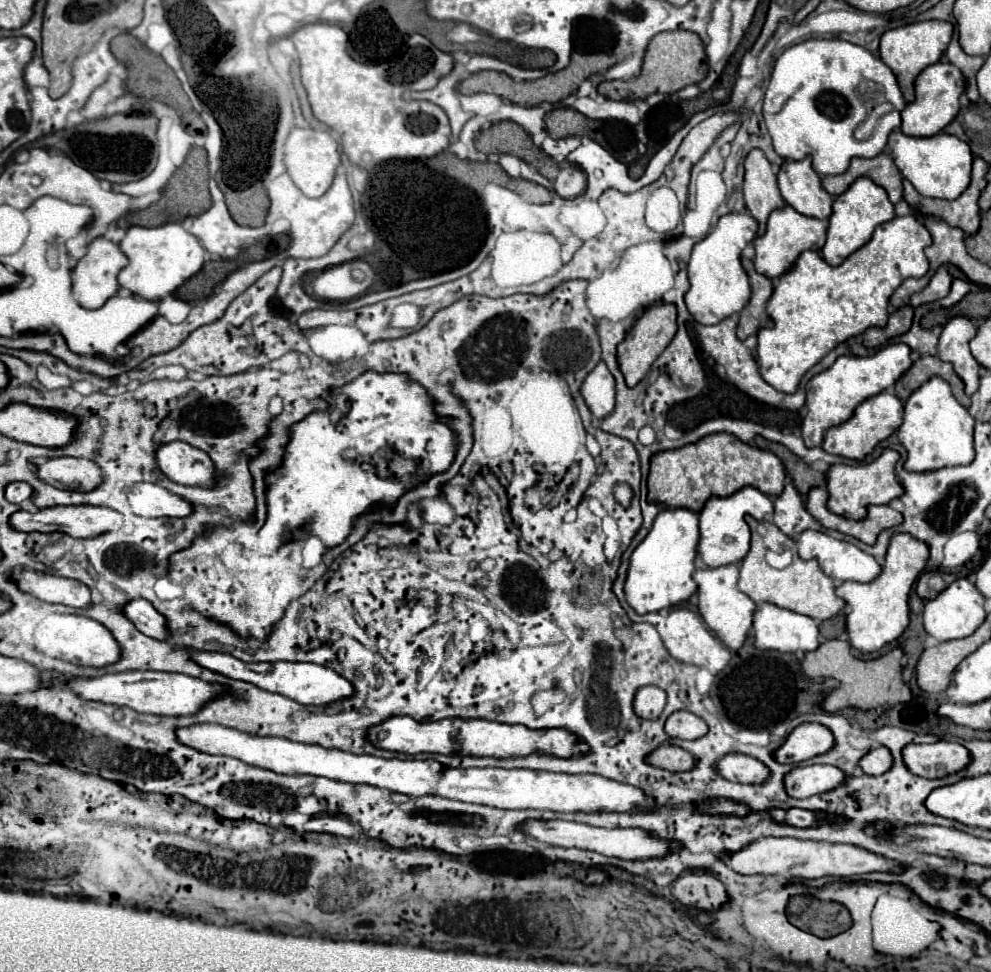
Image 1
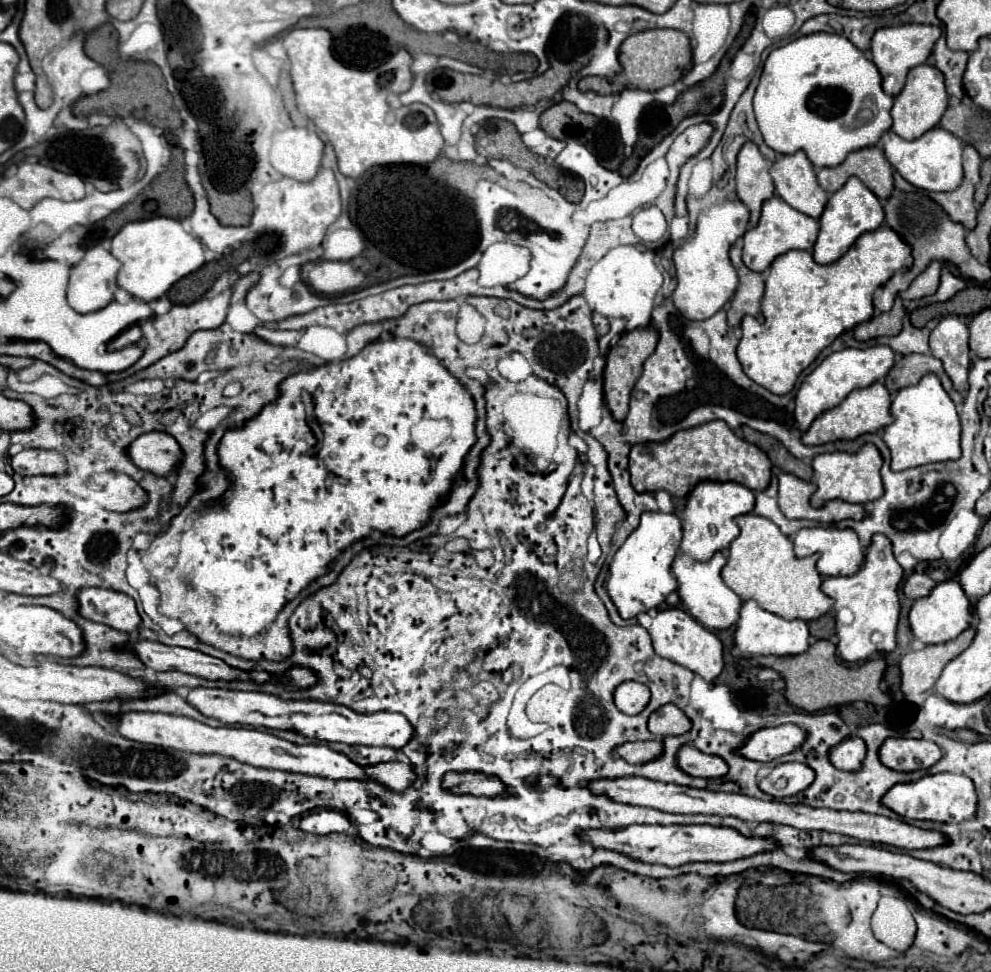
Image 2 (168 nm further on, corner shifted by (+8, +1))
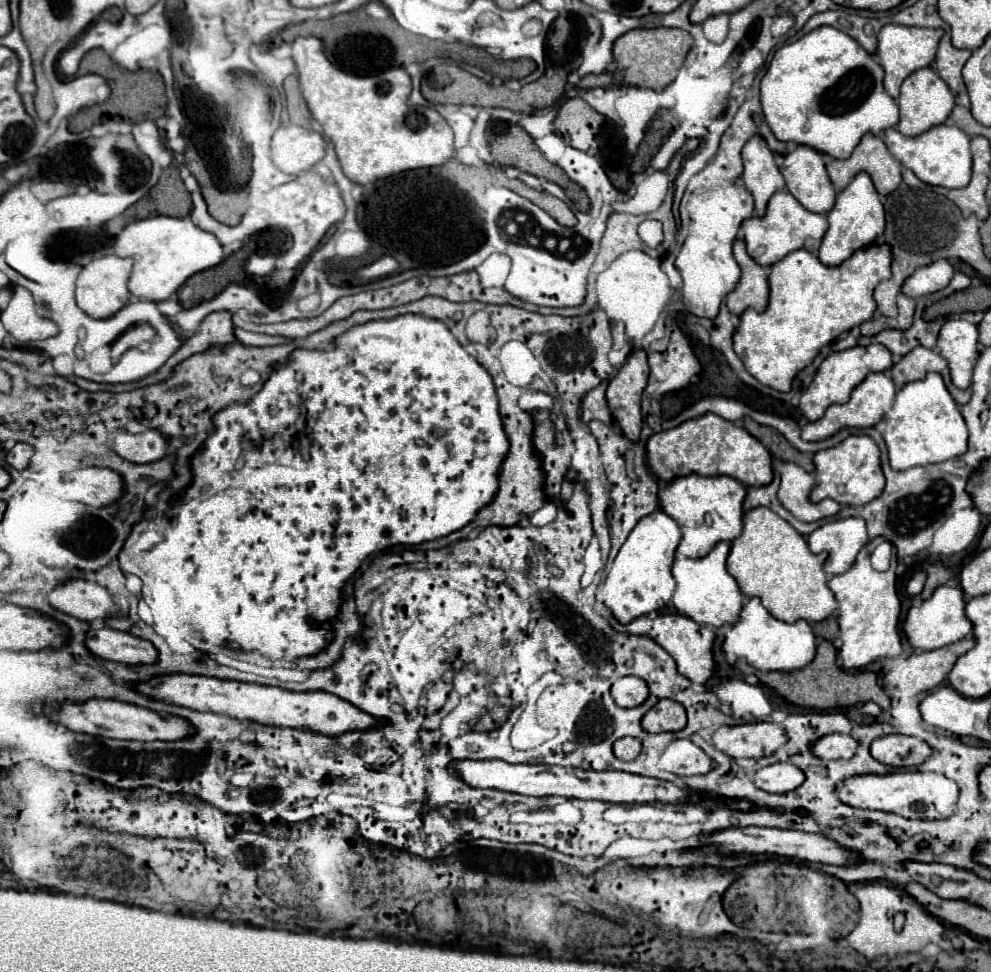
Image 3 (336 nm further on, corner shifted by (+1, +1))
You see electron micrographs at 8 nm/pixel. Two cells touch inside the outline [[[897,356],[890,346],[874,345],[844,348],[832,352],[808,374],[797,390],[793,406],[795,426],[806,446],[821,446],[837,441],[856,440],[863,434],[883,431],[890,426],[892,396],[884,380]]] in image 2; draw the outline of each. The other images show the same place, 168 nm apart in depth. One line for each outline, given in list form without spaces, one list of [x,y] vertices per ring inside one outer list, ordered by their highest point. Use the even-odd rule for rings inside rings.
[[[857,345],[855,348],[848,347],[839,352],[832,352],[820,366],[804,378],[797,390],[793,402],[796,408],[792,408],[797,430],[800,433],[806,432],[815,418],[838,406],[851,391],[871,386],[874,382],[884,381],[896,359],[897,356],[890,346],[883,345],[874,345],[870,348]]]
[[[884,381],[874,382],[871,386],[851,391],[842,403],[832,410],[823,412],[811,422],[810,428],[801,433],[802,442],[806,446],[821,446],[830,442],[856,440],[863,434],[883,431],[883,428],[893,422],[890,415],[892,396],[893,394],[886,389]]]

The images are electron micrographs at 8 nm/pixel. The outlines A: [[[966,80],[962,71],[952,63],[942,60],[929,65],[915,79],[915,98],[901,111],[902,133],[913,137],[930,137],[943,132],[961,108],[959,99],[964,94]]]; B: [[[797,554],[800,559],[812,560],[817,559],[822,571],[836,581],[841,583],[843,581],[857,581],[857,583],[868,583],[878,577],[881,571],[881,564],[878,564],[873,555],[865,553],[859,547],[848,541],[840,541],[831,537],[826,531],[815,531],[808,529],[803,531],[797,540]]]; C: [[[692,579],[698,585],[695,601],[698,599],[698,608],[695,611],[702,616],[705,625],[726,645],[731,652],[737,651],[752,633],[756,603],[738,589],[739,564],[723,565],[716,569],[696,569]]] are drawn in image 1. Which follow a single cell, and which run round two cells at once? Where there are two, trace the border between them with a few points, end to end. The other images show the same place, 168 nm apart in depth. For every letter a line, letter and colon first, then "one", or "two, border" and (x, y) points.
A: one
B: one
C: one

